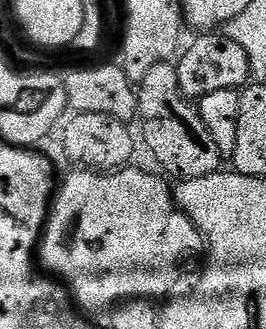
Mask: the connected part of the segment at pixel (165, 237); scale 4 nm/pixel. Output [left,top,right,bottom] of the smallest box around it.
[38,167,202,311]

